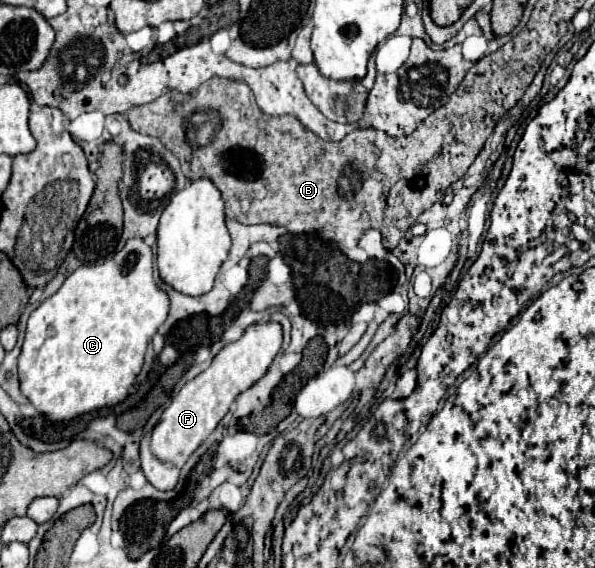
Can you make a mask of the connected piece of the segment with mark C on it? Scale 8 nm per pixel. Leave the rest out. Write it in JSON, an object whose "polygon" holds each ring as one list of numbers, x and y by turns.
{"polygon":[[130,239,124,249,96,263,83,264,66,277,62,287,44,299,28,317,24,345,18,357,20,393,46,417,48,423,70,421,100,407,126,399,142,369,146,347,166,321,170,301,154,281,154,255,142,239]]}

